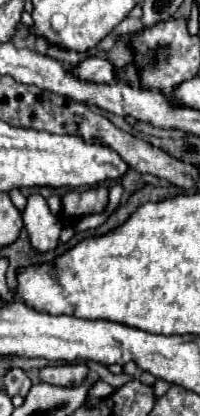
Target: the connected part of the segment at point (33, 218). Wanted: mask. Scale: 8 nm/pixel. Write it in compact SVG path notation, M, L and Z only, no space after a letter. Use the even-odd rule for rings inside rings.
M29 195L23 209L23 225L29 235L29 245L35 253L49 253L57 249L63 223L49 211L41 195Z

